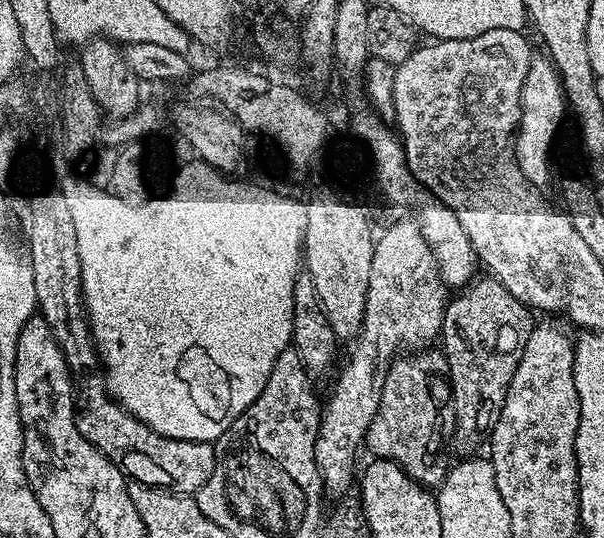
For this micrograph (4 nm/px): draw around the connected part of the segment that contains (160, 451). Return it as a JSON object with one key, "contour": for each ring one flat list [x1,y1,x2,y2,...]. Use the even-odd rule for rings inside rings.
{"contour":[[102,383,87,384,83,388,83,393,78,393,75,425,98,452,108,456,117,467,123,469,131,480,139,480,153,488,166,488,173,492,195,494,199,488,205,486,206,480,213,474,214,443,201,440,178,440,157,434,157,430,153,430,145,422,141,422,133,414,129,414,123,409,119,401,113,399]]}

